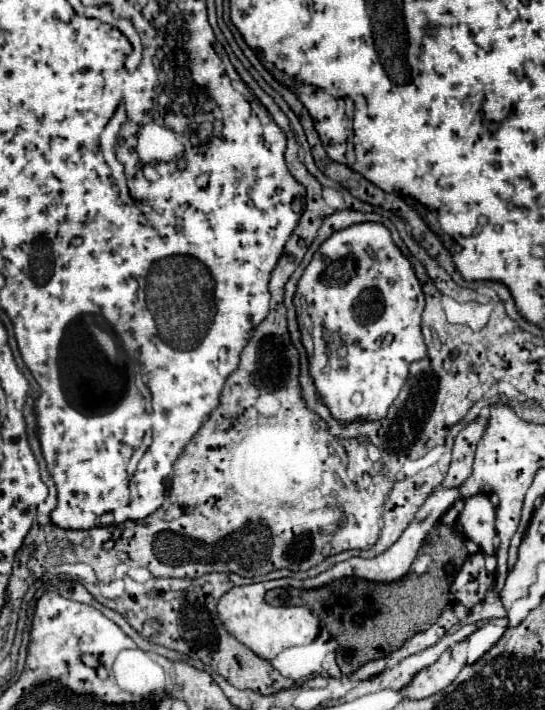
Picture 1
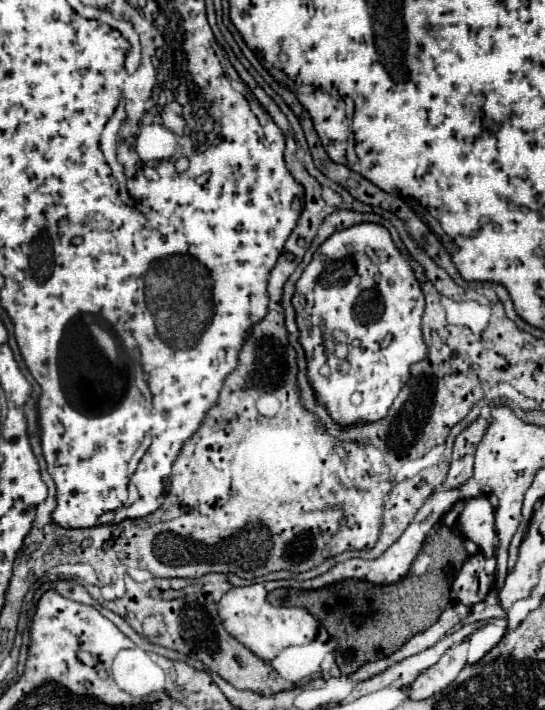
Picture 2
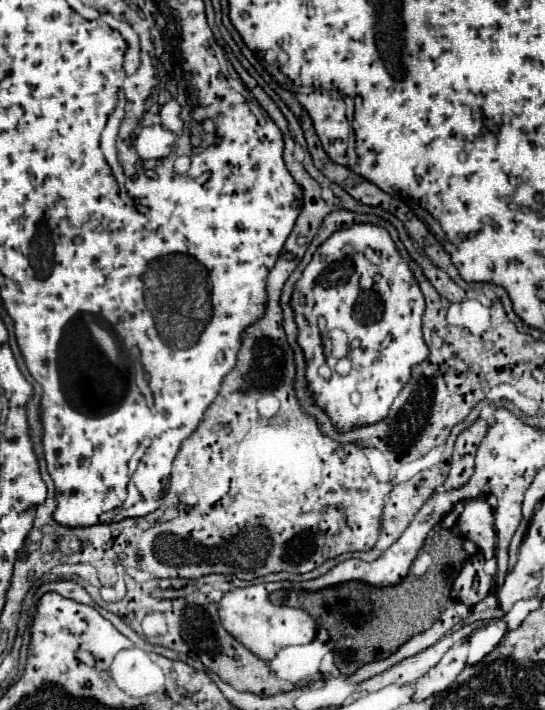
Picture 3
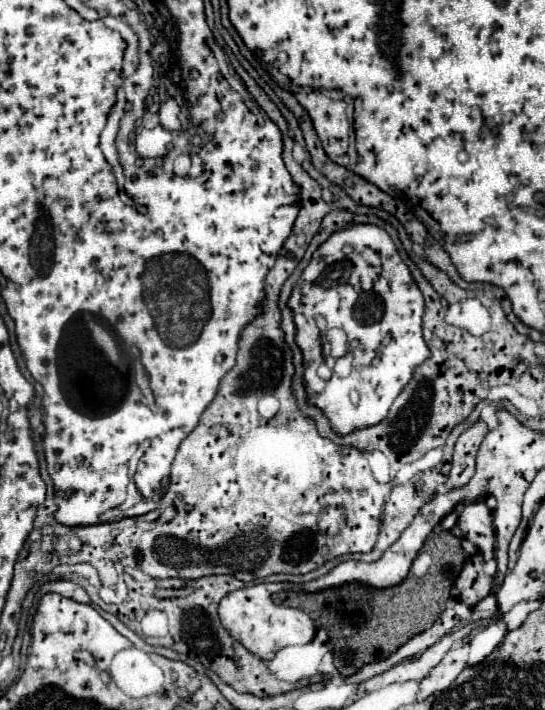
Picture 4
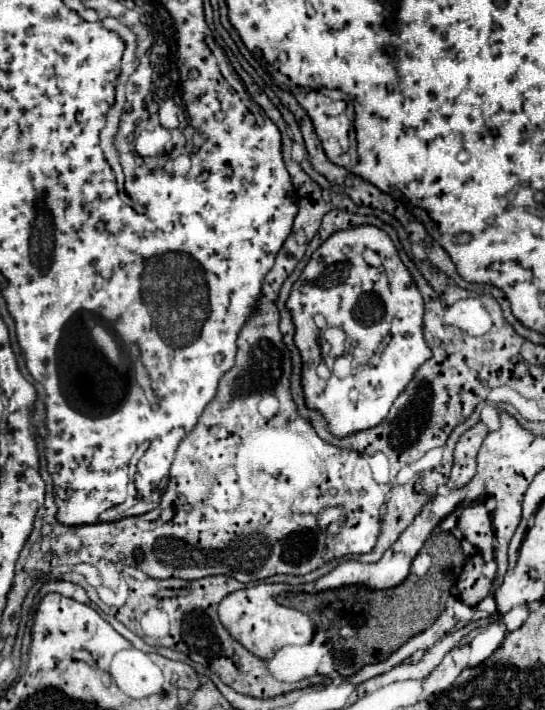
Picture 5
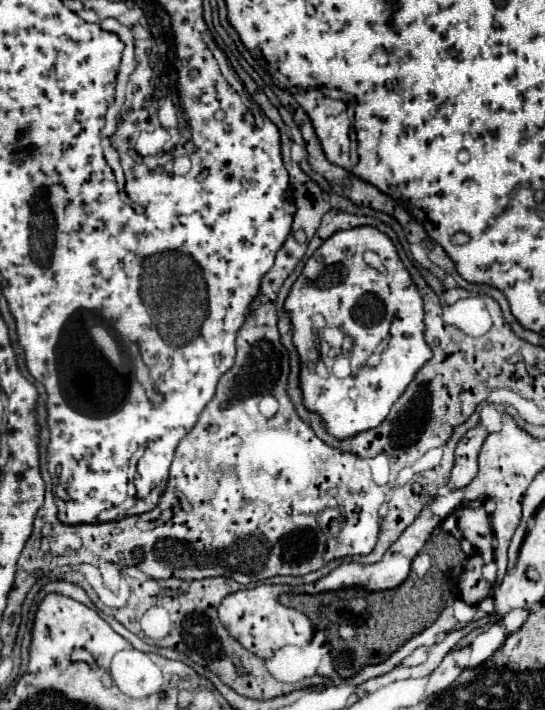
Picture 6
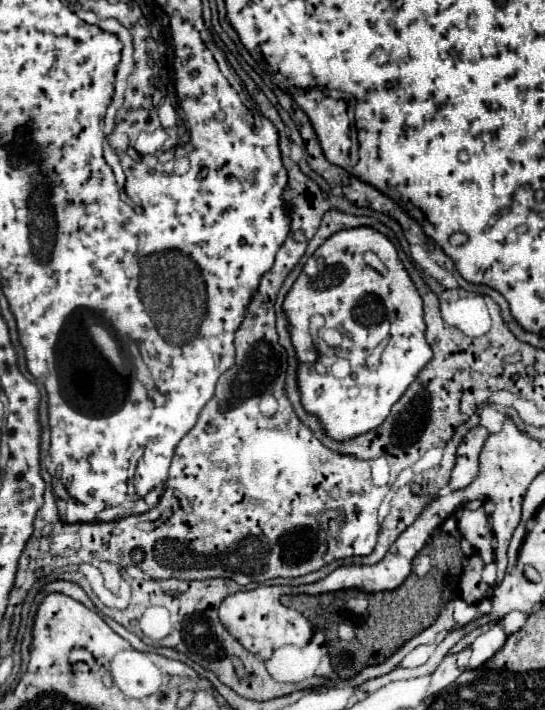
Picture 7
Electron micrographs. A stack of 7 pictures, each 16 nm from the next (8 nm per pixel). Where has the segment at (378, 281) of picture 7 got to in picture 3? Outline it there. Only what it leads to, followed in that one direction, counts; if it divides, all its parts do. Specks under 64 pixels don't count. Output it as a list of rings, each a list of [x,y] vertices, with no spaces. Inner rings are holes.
[[[356,224],[356,228],[344,228],[344,232],[336,232],[332,240],[326,240],[316,250],[316,256],[312,256],[312,262],[302,272],[302,278],[296,282],[292,294],[292,308],[298,324],[298,344],[304,348],[306,356],[306,378],[314,392],[314,400],[328,412],[338,430],[346,432],[354,426],[374,424],[386,418],[394,398],[410,380],[410,368],[426,360],[428,356],[420,326],[424,314],[424,296],[406,260],[402,260],[402,256],[398,254],[388,230],[376,224]],[[368,248],[376,252],[380,264],[374,264],[366,258]],[[318,318],[324,318],[328,328],[340,328],[348,334],[348,358],[352,362],[350,374],[332,374],[330,378],[322,378],[318,374],[318,368],[322,366],[322,332],[318,328]]]

